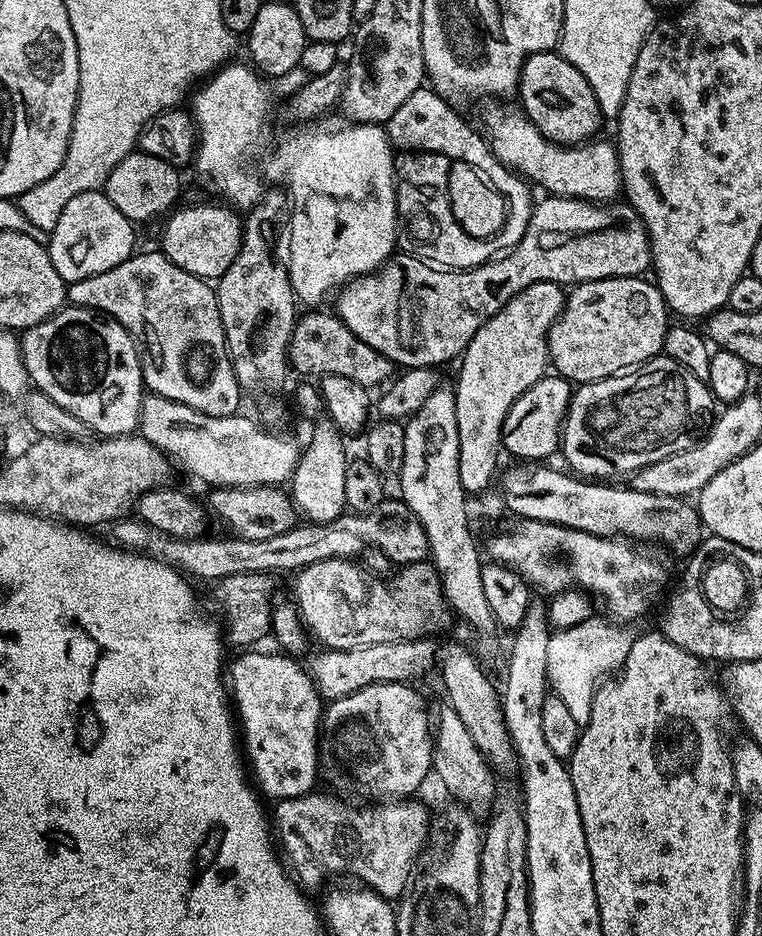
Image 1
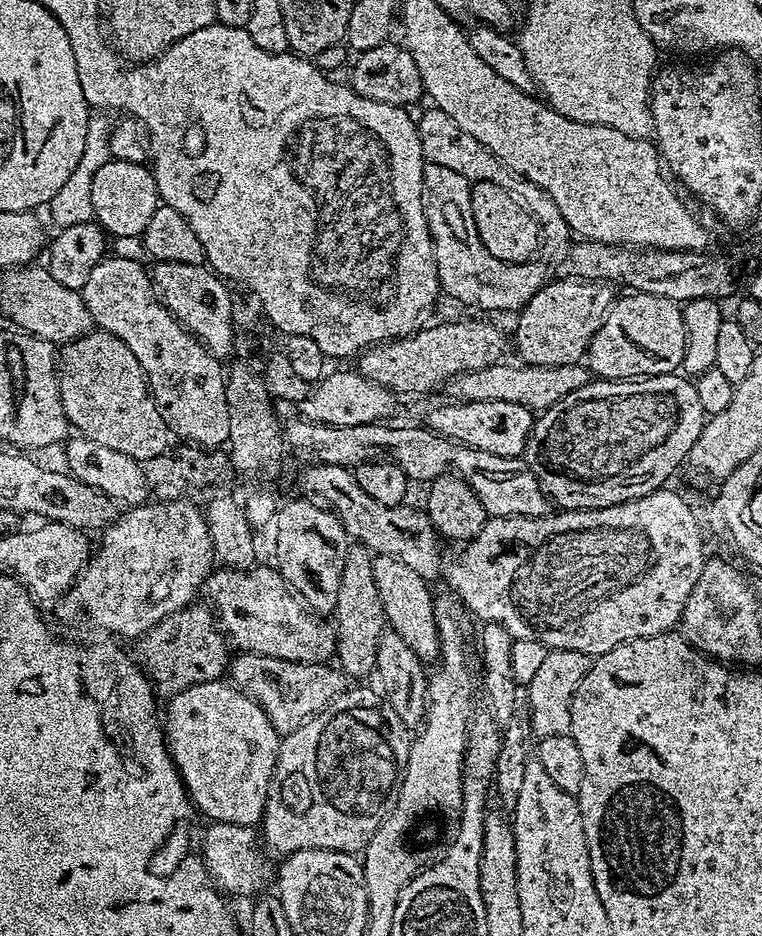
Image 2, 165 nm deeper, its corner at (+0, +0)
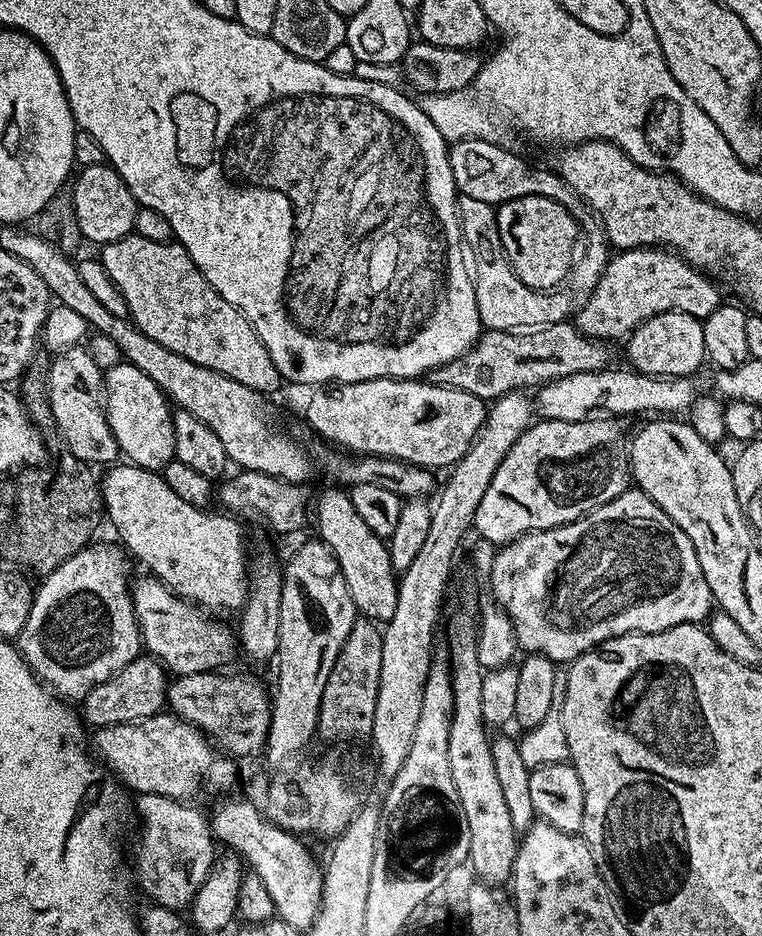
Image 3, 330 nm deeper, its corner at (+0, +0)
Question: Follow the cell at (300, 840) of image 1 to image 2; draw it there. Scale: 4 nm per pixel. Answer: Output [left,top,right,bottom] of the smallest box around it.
[202,822,278,898]

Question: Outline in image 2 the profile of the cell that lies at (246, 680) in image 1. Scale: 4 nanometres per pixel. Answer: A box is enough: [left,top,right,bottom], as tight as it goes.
[162,679,281,828]

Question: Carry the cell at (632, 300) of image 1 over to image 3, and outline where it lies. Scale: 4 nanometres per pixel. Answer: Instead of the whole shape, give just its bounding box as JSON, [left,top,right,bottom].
[627,312,705,377]

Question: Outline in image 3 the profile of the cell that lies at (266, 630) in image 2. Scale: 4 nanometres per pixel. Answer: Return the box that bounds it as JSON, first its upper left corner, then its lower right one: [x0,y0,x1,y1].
[130,574,238,677]

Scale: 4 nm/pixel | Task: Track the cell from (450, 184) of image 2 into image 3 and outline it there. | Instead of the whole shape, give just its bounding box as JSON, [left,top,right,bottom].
[458,196,610,332]

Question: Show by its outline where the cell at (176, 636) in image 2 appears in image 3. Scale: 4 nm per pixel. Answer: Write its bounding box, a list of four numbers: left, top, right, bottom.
[80,654,168,728]

